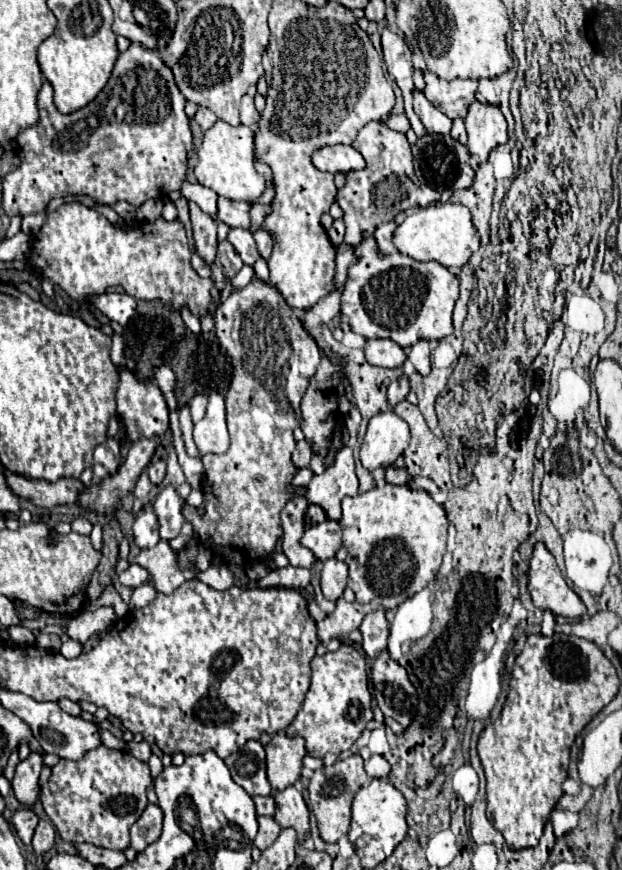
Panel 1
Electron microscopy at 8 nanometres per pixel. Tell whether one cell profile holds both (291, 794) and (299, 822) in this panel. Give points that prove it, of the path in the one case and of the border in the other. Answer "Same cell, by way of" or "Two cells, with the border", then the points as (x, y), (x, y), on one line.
Same cell, by way of (291, 804), (297, 812), (303, 818)

